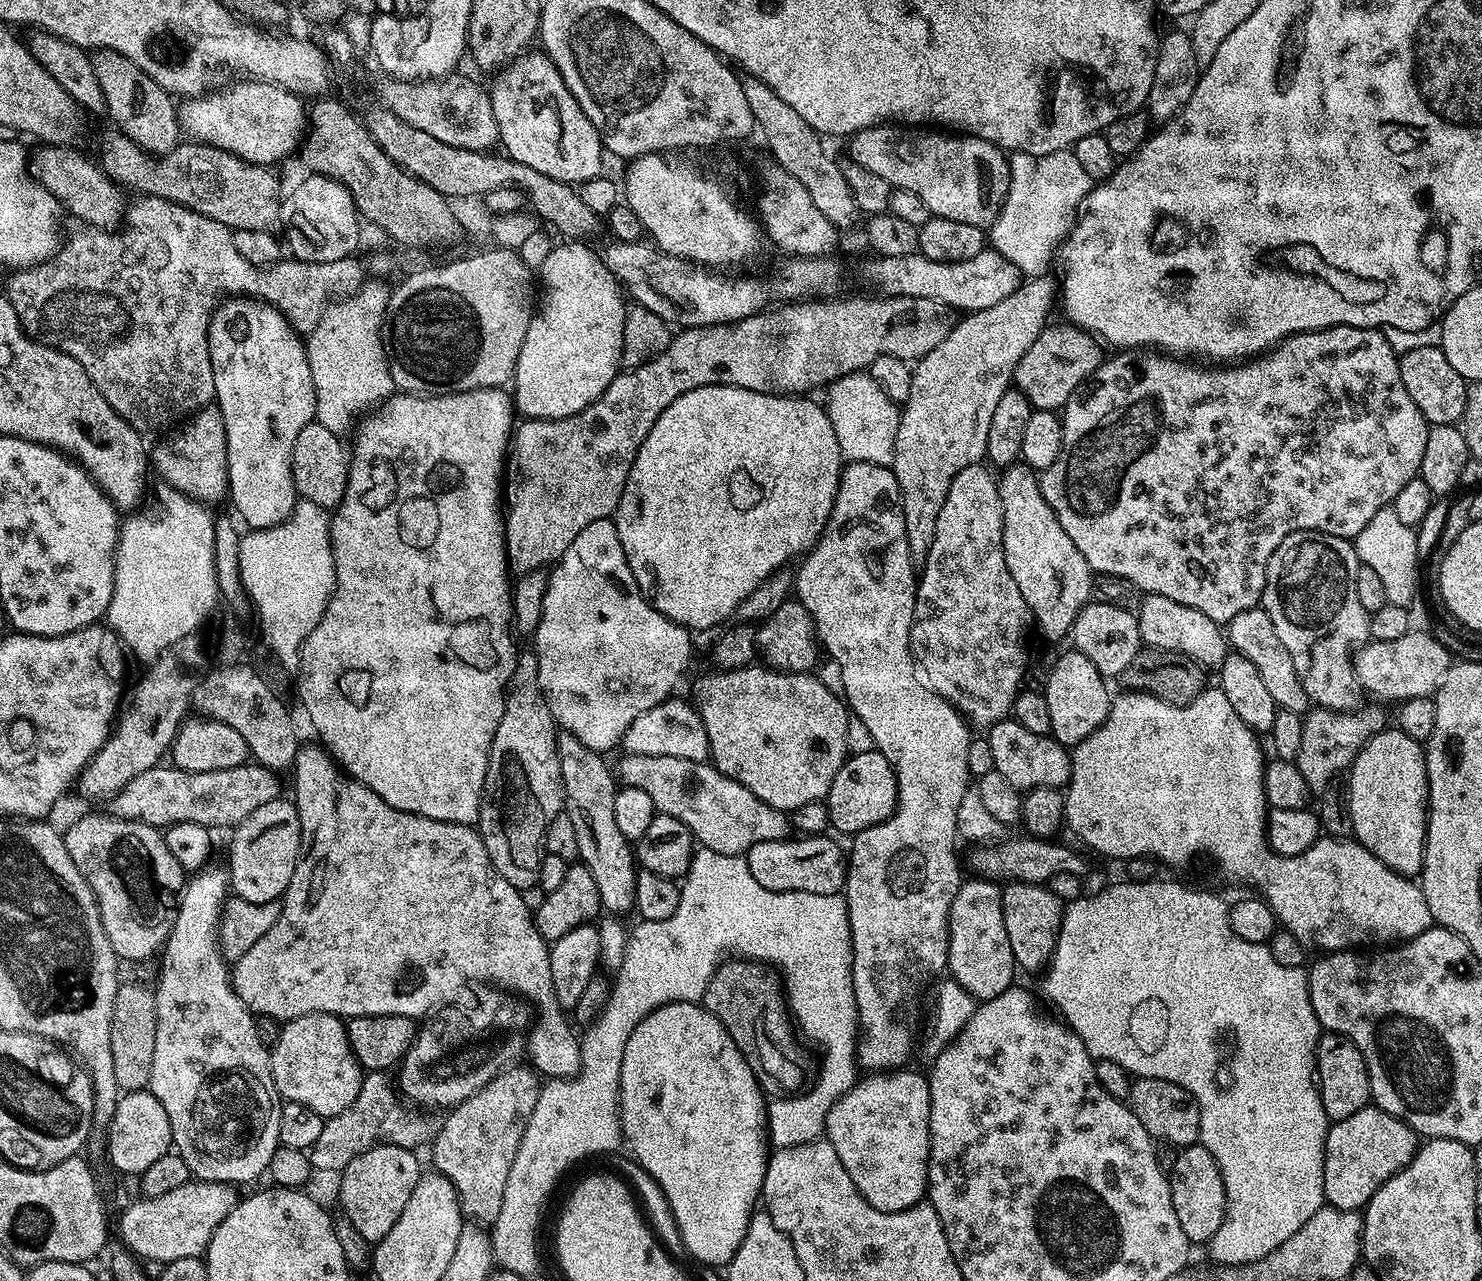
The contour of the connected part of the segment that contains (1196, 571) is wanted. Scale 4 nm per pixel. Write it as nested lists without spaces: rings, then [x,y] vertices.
[[[1334,326],[1323,328],[1321,332],[1303,332],[1289,336],[1275,350],[1259,358],[1235,366],[1220,366],[1217,372],[1183,368],[1180,365],[1183,363],[1161,358],[1148,350],[1124,350],[1113,356],[1116,356],[1113,360],[1101,362],[1095,374],[1085,380],[1064,405],[1062,450],[1054,466],[1043,472],[1038,483],[1040,492],[1062,524],[1062,530],[1070,534],[1070,542],[1078,546],[1093,573],[1125,579],[1141,593],[1174,598],[1174,602],[1182,602],[1182,606],[1202,610],[1206,618],[1226,622],[1234,618],[1234,614],[1242,614],[1242,610],[1250,610],[1261,603],[1268,559],[1274,550],[1278,550],[1282,538],[1292,532],[1325,532],[1352,540],[1366,530],[1370,518],[1374,518],[1378,510],[1389,507],[1392,500],[1398,498],[1406,482],[1420,475],[1430,425],[1418,406],[1414,406],[1414,398],[1406,394],[1406,386],[1402,386],[1400,356],[1379,328]]]

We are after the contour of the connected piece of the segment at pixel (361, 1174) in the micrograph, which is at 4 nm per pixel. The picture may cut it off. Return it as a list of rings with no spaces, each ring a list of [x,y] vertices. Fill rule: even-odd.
[[[379,1144],[354,1158],[339,1173],[340,1204],[344,1207],[343,1215],[354,1222],[354,1230],[362,1234],[370,1242],[386,1238],[398,1222],[410,1193],[419,1182],[422,1175],[420,1164],[416,1161],[417,1153],[410,1148],[394,1146],[393,1144]]]

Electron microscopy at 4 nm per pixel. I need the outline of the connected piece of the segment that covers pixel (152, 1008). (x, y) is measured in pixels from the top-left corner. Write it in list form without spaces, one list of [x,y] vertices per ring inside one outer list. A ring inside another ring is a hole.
[[[121,983],[115,995],[114,1014],[111,1015],[110,1042],[114,1057],[114,1076],[123,1093],[138,1092],[148,1088],[154,1060],[154,1041],[157,1037],[157,1002],[155,991],[148,985]]]

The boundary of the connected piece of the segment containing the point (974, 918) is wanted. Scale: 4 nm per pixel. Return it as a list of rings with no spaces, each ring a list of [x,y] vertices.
[[[987,878],[965,879],[950,906],[948,919],[948,967],[951,979],[961,984],[977,1002],[998,998],[1007,988],[1013,987],[1012,980],[1018,975],[1014,950],[1010,950],[1010,938],[1006,935],[1006,918],[1002,914],[1002,888],[999,883]]]

